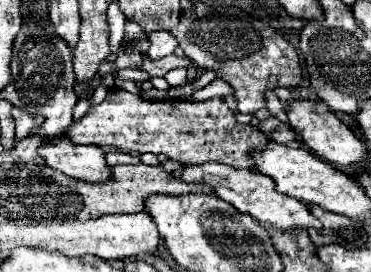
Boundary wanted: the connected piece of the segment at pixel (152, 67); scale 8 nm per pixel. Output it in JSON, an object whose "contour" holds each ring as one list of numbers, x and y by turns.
{"contour":[[142,54,142,64,138,66,142,72,150,74,150,76,164,76,168,70,172,68,180,68,180,66,190,66,192,60,190,58,178,58,174,54,164,56,160,60,150,60,146,54]]}

